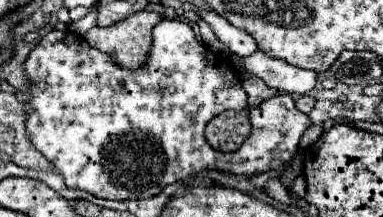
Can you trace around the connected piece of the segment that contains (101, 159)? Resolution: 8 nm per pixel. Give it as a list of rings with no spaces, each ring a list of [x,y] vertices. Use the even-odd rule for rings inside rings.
[[[163,19],[155,27],[147,61],[135,69],[117,65],[111,55],[89,47],[89,43],[73,31],[51,31],[41,37],[25,59],[25,77],[29,85],[29,99],[25,101],[29,141],[63,175],[65,185],[85,189],[103,199],[153,197],[161,193],[165,185],[195,175],[201,169],[219,169],[237,175],[257,175],[279,169],[293,159],[305,129],[311,125],[309,117],[295,107],[291,95],[275,95],[257,107],[249,107],[247,93],[233,69],[225,65],[219,55],[201,45],[187,23],[177,19]],[[227,109],[247,109],[251,121],[251,135],[233,153],[217,151],[205,139],[207,123]]]

